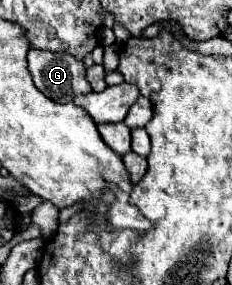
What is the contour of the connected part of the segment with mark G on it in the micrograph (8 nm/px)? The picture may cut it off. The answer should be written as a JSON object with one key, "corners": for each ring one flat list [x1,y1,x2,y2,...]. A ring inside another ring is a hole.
{"corners":[[29,49,27,59,35,87,53,101,69,103,75,95,91,91,85,77,87,67,73,55]]}

